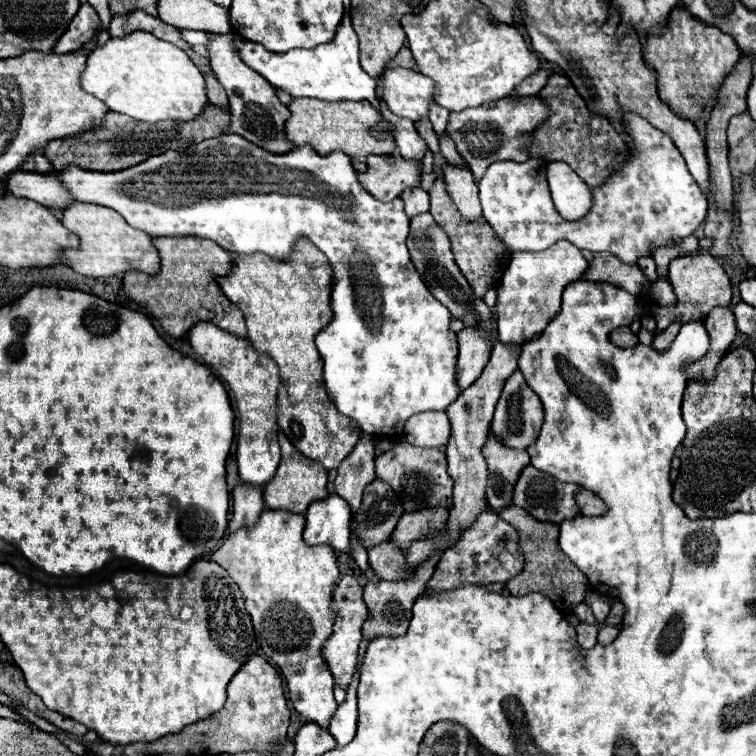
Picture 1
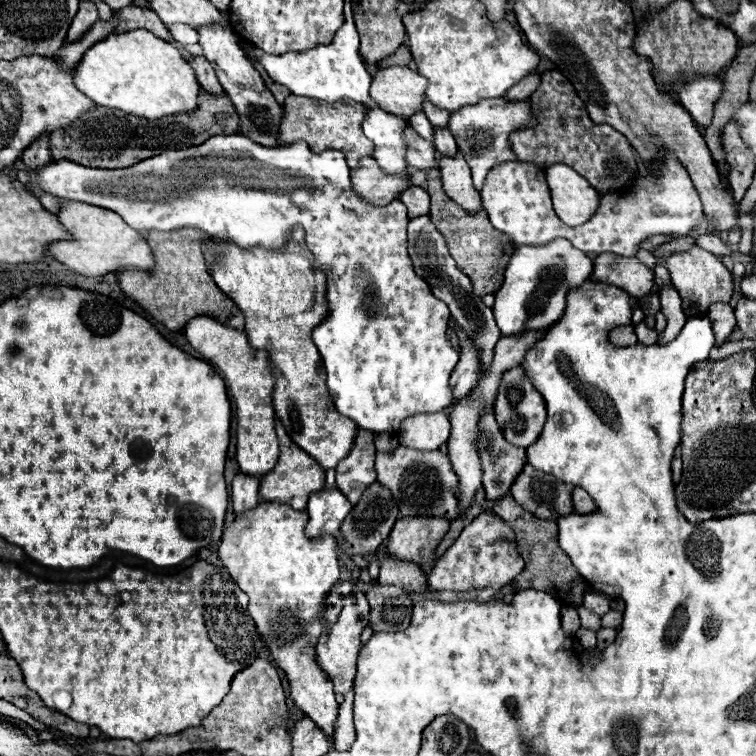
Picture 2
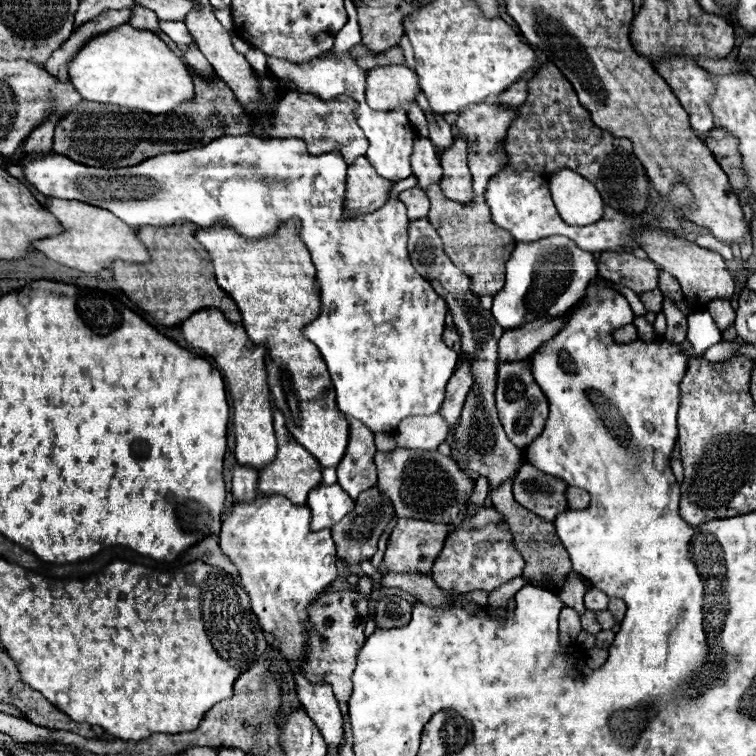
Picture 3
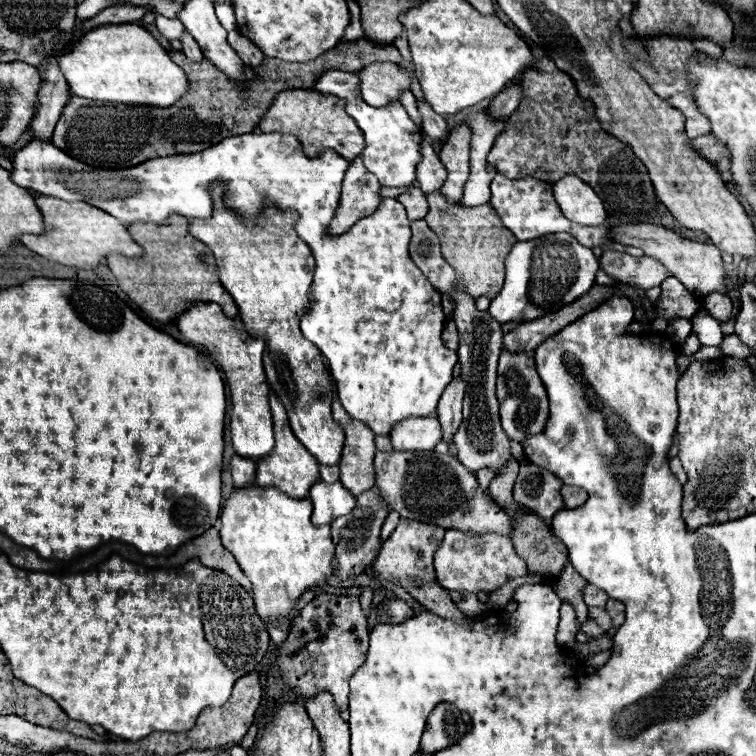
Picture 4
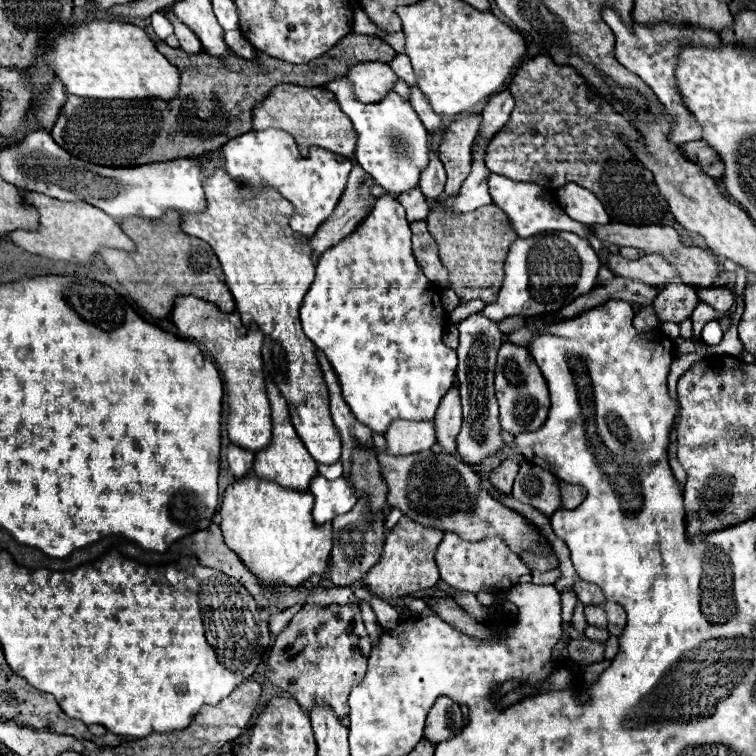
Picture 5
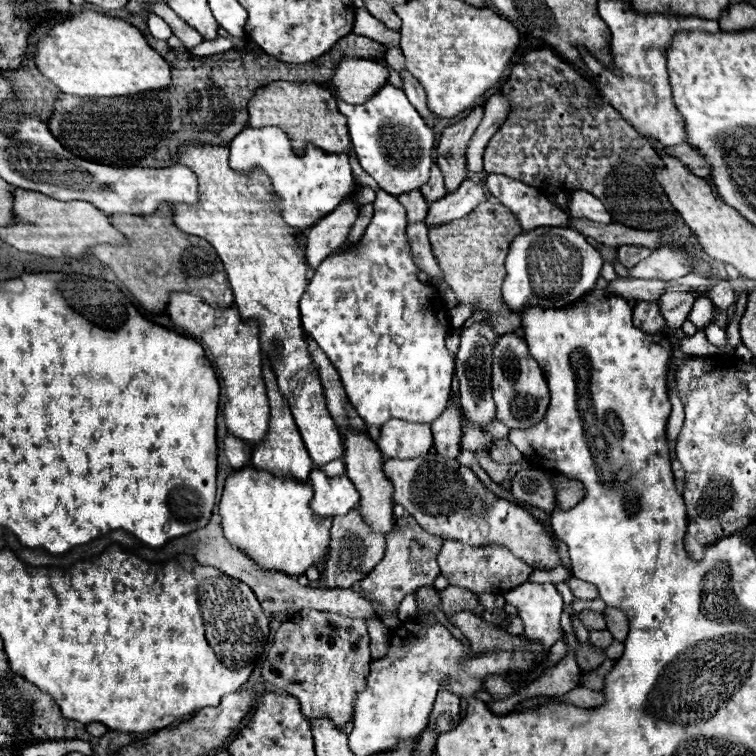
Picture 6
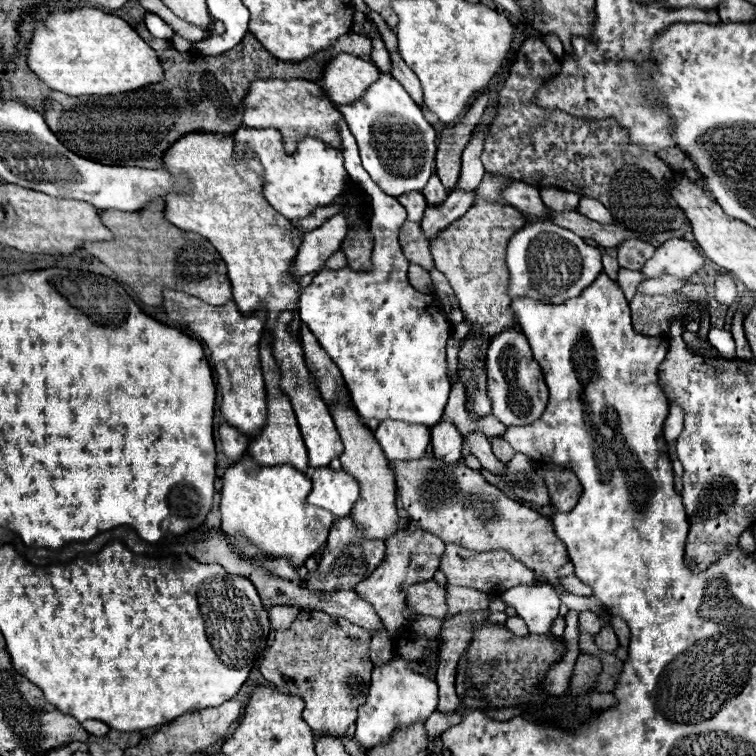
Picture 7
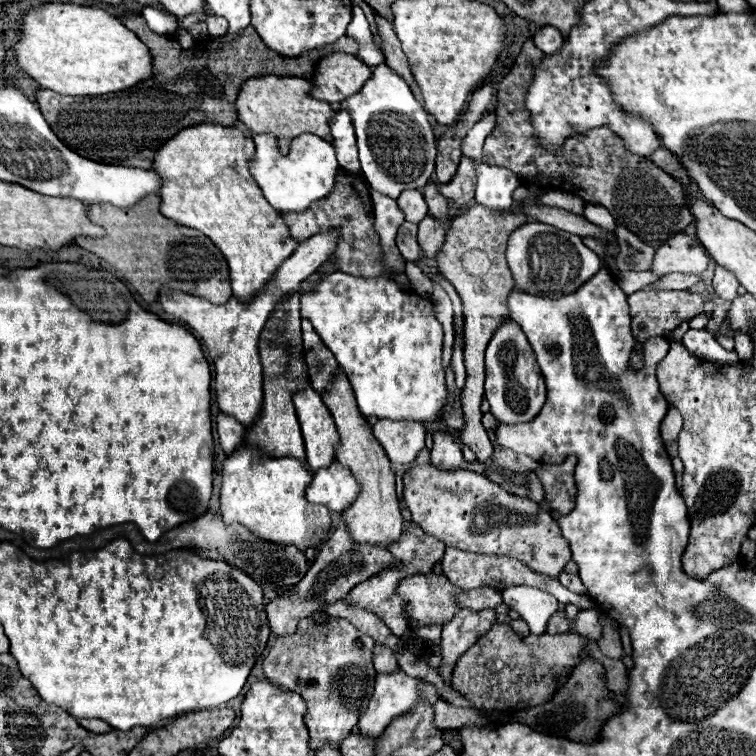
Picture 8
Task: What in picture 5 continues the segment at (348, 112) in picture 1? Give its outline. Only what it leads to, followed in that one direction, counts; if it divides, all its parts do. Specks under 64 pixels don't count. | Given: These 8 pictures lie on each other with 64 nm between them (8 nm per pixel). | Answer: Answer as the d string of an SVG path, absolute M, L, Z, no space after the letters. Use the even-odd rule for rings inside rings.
M276 86L272 94L256 108L254 114L254 130L278 128L294 136L302 156L308 156L312 146L320 146L342 154L346 158L354 158L356 152L356 130L350 118L340 110L340 104L334 100L334 94L324 88L304 88L304 86Z

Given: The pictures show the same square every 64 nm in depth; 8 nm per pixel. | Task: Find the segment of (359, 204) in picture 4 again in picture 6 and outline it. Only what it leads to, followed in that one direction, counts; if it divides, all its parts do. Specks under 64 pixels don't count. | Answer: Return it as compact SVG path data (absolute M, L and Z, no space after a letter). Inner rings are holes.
M346 196L338 208L334 212L330 212L328 216L324 216L316 226L312 226L306 232L306 260L310 264L310 268L320 266L320 262L330 256L334 250L338 250L346 238L350 228L354 226L356 218L358 218L358 204L354 200L354 196Z

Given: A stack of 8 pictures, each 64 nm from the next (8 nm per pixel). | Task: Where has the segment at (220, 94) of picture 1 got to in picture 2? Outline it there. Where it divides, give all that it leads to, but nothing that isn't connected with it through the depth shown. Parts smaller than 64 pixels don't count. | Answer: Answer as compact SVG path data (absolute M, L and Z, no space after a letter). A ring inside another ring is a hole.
M194 56L194 58L190 60L190 64L192 64L192 68L196 70L196 76L198 76L202 88L204 88L208 94L218 96L218 94L224 92L222 86L220 86L220 82L218 82L218 78L216 78L216 74L214 74L214 68L210 66L210 62L206 62L204 56Z

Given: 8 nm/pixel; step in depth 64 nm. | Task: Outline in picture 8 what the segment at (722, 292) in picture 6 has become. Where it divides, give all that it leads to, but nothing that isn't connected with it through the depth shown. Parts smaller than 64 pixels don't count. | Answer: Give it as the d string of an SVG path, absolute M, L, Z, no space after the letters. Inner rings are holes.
M716 266L716 270L714 270L714 280L712 280L712 286L714 286L714 290L716 290L716 294L720 296L720 298L724 298L724 300L728 300L728 302L732 302L736 296L738 296L738 280L736 280L736 276L732 274L732 272L728 272L728 270L724 270L722 266Z

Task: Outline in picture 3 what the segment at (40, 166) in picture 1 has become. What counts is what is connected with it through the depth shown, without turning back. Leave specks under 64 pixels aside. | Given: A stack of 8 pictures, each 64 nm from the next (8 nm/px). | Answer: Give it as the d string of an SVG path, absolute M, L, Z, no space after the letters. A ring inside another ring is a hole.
M50 118L48 122L40 124L38 130L34 130L28 136L28 142L24 142L24 154L48 154L48 150L52 150L52 134L54 134L54 126L56 126L56 118Z

